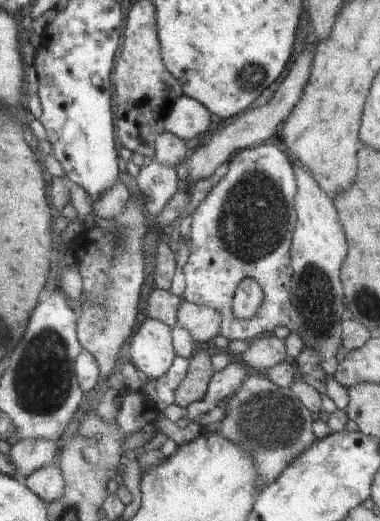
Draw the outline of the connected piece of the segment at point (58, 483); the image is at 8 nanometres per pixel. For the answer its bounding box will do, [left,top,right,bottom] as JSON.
[23,463,65,505]

